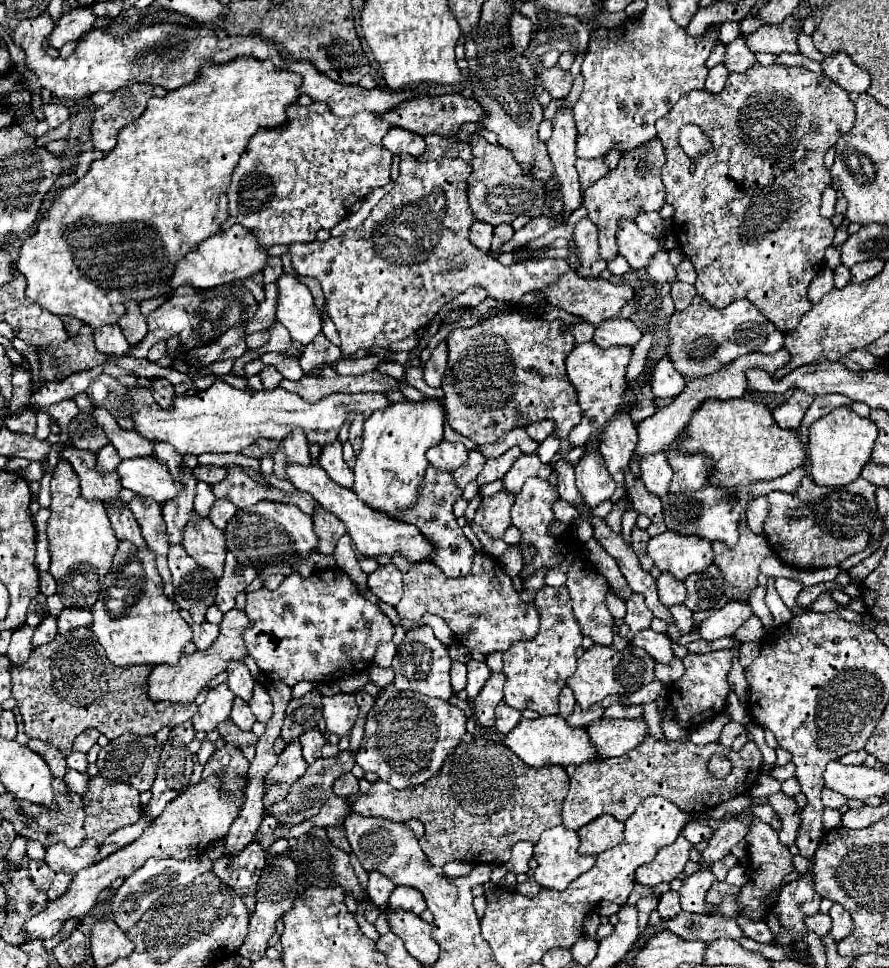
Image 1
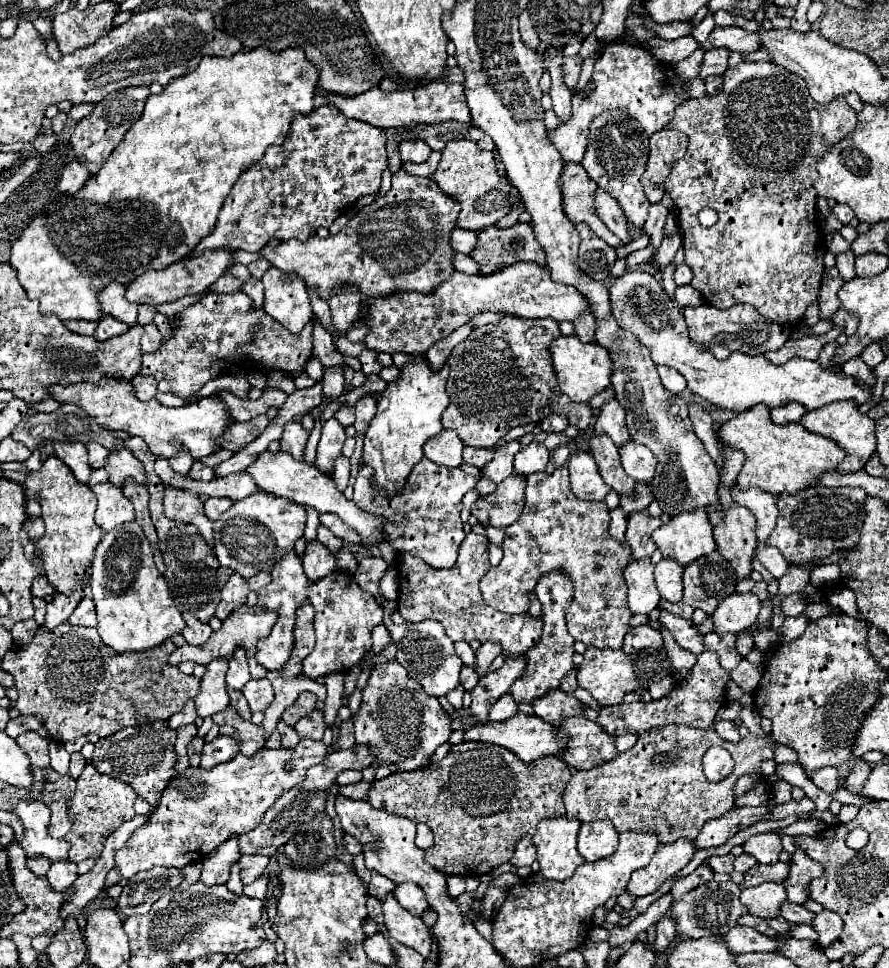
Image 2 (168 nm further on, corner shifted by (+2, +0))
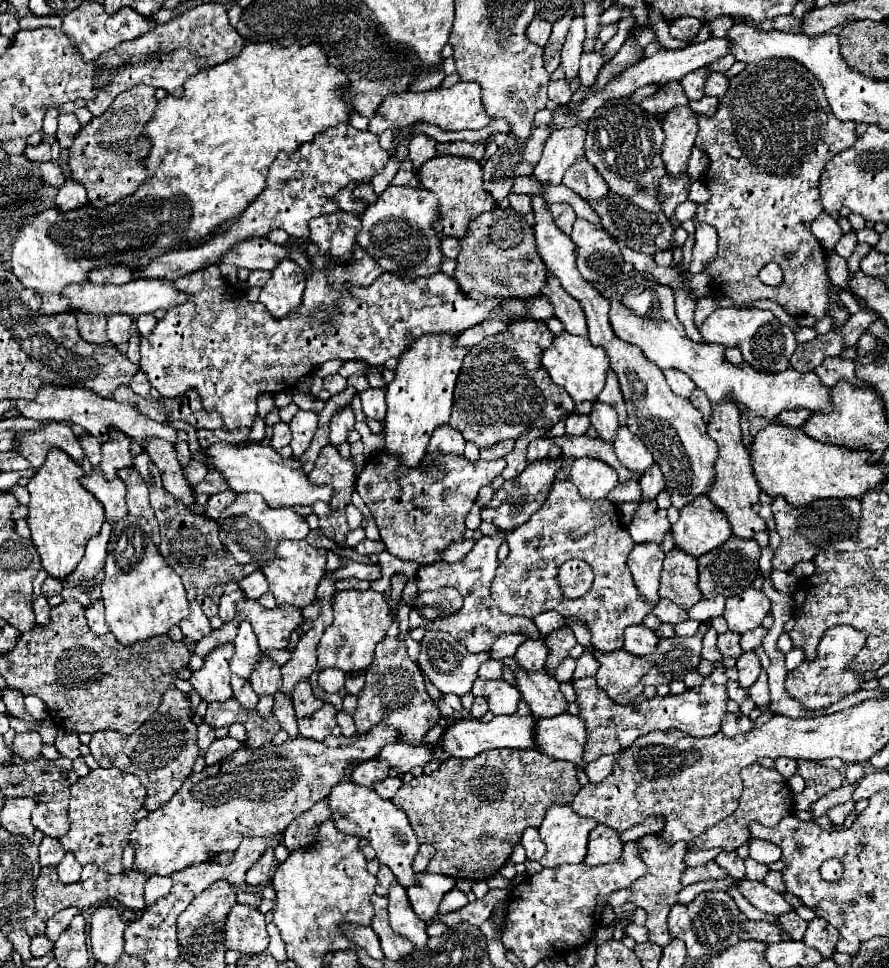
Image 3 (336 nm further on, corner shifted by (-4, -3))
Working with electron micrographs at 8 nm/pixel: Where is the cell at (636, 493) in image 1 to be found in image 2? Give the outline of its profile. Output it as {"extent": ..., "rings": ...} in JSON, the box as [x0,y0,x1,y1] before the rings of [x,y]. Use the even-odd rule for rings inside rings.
{"extent":[590,436,636,496],"rings":[[[592,436],[590,448],[592,448],[592,456],[596,458],[596,464],[600,468],[604,482],[612,490],[616,490],[620,496],[632,494],[636,490],[636,482],[624,472],[624,468],[620,464],[618,448],[614,446],[614,442],[606,436]]]}

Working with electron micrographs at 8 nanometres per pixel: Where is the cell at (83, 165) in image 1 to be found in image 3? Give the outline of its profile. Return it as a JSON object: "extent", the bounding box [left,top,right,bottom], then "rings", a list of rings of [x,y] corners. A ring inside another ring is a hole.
{"extent":[54,179,88,213],"rings":[[[68,179],[68,181],[64,183],[64,187],[58,191],[54,203],[56,203],[58,211],[62,211],[62,213],[86,205],[88,199],[86,199],[86,189],[84,189],[84,185],[82,185],[82,183],[76,183],[74,179]]]}

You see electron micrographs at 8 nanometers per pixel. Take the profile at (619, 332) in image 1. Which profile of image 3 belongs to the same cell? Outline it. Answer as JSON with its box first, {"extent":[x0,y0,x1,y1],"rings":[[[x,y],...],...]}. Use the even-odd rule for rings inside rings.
{"extent":[540,275,588,337],"rings":[[[548,275],[546,285],[542,287],[540,293],[550,297],[550,303],[554,305],[554,315],[562,321],[562,325],[564,325],[564,329],[568,333],[582,335],[582,337],[588,335],[586,317],[584,317],[584,311],[582,311],[580,303],[562,289],[562,285],[560,285],[560,281],[556,277]]]}

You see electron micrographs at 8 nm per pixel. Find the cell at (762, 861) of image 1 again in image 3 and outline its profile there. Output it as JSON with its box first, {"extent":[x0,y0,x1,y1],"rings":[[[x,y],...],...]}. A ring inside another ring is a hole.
{"extent":[750,839,782,863],"rings":[[[752,839],[750,841],[750,857],[758,863],[772,863],[772,861],[778,861],[782,857],[780,849],[768,841],[762,841],[762,839]]]}

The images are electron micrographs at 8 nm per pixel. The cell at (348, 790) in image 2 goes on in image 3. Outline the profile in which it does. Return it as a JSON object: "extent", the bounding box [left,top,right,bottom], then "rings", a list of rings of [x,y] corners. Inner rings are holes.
{"extent":[374,777,402,799],"rings":[[[388,777],[386,781],[380,781],[374,785],[374,791],[382,797],[382,799],[392,799],[396,789],[402,787],[402,779],[400,777]]]}

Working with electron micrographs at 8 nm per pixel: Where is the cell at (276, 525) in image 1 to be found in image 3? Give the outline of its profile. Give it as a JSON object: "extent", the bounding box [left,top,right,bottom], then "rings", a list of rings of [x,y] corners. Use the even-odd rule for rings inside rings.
{"extent":[218,493,308,567],"rings":[[[242,493],[236,497],[234,503],[230,503],[222,515],[218,517],[220,525],[220,541],[222,545],[234,555],[238,563],[258,563],[260,567],[270,561],[274,555],[274,549],[282,539],[304,539],[308,535],[306,521],[294,513],[292,509],[274,509],[266,505],[262,495],[258,493]]]}

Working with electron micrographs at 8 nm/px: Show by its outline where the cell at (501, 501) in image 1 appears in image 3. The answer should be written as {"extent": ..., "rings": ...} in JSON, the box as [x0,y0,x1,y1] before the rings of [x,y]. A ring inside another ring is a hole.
{"extent":[482,457,562,531],"rings":[[[556,457],[554,461],[528,463],[528,467],[518,477],[504,481],[504,485],[492,497],[490,505],[482,509],[482,519],[494,523],[502,531],[512,531],[514,527],[526,523],[530,519],[530,515],[534,515],[546,501],[546,497],[550,493],[550,485],[554,485],[554,475],[560,467],[562,467],[562,457]]]}

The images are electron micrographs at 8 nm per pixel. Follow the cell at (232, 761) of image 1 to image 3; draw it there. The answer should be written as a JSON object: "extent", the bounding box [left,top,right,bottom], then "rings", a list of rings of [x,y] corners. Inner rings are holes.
{"extent":[206,737,242,765],"rings":[[[232,737],[216,739],[216,741],[208,747],[208,751],[206,751],[206,765],[214,765],[214,763],[218,763],[220,759],[230,757],[230,755],[232,755],[236,749],[240,749],[240,747],[242,747],[242,743],[236,741],[236,739],[232,739]]]}

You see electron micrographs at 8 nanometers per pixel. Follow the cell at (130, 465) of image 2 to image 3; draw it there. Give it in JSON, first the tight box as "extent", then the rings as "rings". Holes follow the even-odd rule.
{"extent":[100,429,132,479],"rings":[[[110,429],[110,441],[102,443],[102,463],[100,469],[106,479],[114,479],[118,469],[130,467],[132,455],[130,455],[130,439],[122,433]]]}

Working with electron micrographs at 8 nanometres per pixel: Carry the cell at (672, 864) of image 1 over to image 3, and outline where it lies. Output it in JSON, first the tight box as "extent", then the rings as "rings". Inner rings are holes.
{"extent":[608,835,686,947],"rings":[[[644,835],[644,837],[636,839],[636,843],[640,845],[640,857],[646,863],[648,871],[646,871],[644,877],[636,879],[630,887],[611,893],[608,904],[615,908],[626,903],[626,901],[630,901],[636,907],[642,907],[648,913],[648,919],[644,923],[644,927],[648,929],[648,941],[656,943],[660,947],[666,947],[670,943],[666,917],[668,917],[670,909],[674,907],[674,903],[678,901],[678,893],[682,889],[680,877],[686,869],[684,861],[682,861],[684,855],[686,855],[686,843],[680,841],[680,843],[674,843],[674,845],[666,845],[664,841],[658,841],[658,835]]]}

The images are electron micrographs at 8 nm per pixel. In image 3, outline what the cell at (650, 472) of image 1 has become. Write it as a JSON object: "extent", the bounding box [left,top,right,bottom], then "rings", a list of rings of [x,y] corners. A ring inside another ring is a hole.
{"extent":[614,425,654,473],"rings":[[[626,425],[618,427],[618,433],[614,437],[614,451],[620,463],[636,473],[644,473],[654,463],[648,447],[638,437],[634,437],[634,433],[630,433]]]}

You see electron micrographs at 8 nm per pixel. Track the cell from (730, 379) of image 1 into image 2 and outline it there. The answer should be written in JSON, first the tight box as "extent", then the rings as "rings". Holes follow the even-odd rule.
{"extent":[764,326,842,364],"rings":[[[842,326],[832,328],[830,332],[822,334],[822,336],[808,336],[808,338],[798,338],[798,340],[788,340],[780,350],[776,352],[768,352],[764,354],[772,364],[784,364],[790,358],[806,358],[806,360],[818,360],[818,352],[820,348],[830,342],[836,340],[836,336],[842,332]]]}

